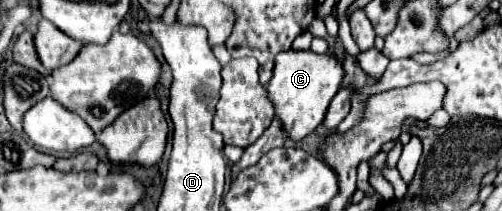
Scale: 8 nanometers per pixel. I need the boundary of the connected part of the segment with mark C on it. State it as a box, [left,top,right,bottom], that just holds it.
[268,52,344,142]

